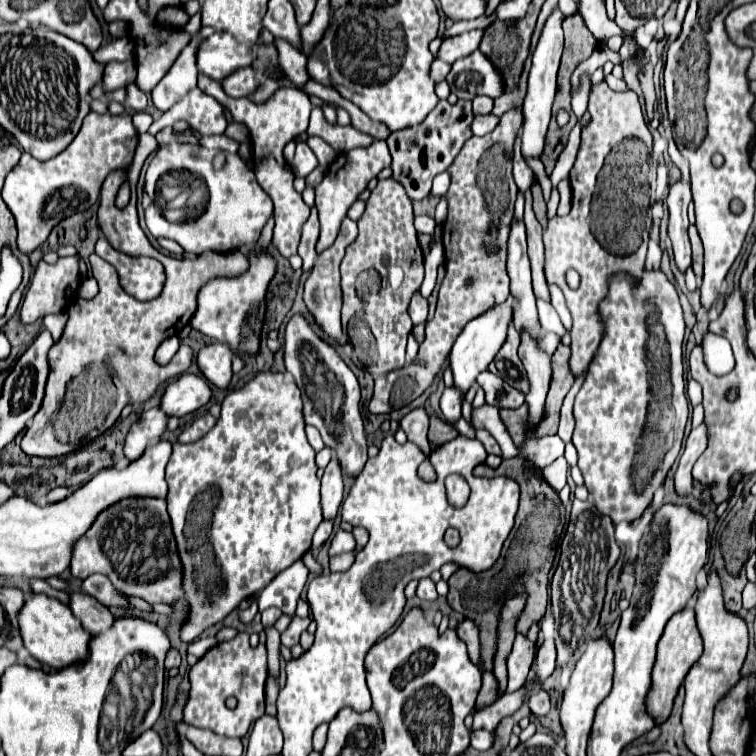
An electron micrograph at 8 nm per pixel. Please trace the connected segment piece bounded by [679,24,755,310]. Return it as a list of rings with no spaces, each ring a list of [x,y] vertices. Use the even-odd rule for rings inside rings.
[[[707,24],[701,38],[709,50],[707,66],[707,90],[705,90],[705,112],[707,112],[707,132],[701,142],[679,142],[679,150],[687,156],[691,164],[691,186],[697,216],[697,230],[705,246],[705,276],[701,284],[701,306],[711,308],[721,296],[723,280],[737,258],[755,210],[755,170],[749,166],[747,148],[753,144],[755,122],[749,118],[749,110],[755,96],[749,90],[749,80],[745,76],[749,60],[753,56],[751,48],[737,48],[731,44],[725,24]],[[719,152],[725,162],[713,168],[711,156]],[[733,198],[743,202],[743,212],[733,214],[729,204]]]

